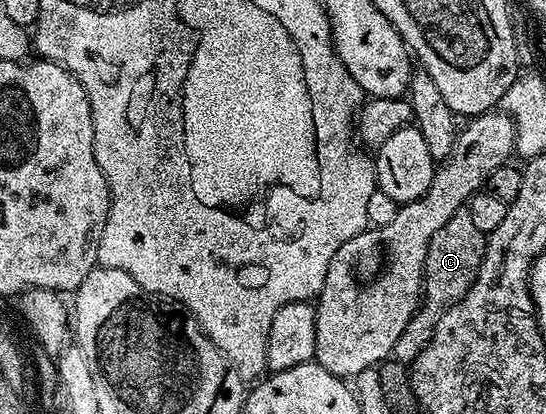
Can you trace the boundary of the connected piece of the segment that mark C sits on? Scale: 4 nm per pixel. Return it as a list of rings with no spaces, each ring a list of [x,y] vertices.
[[[462,208],[435,232],[429,242],[427,256],[425,257],[425,272],[423,275],[423,305],[413,315],[413,319],[403,328],[399,340],[395,344],[392,357],[402,364],[412,363],[422,346],[425,345],[435,323],[437,315],[447,307],[458,302],[471,288],[485,251],[486,235],[475,228],[471,221],[468,209]]]

